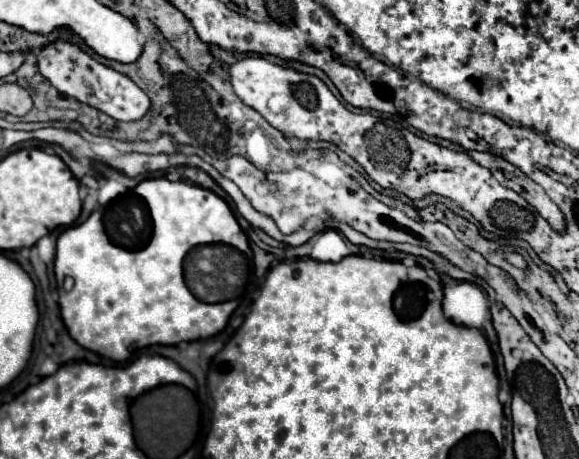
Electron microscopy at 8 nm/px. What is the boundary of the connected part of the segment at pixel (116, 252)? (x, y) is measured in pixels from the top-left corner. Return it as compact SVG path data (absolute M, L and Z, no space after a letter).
M165 177L141 181L139 187L145 189L145 197L137 195L135 191L127 191L107 205L97 207L85 223L65 229L57 239L57 283L63 283L65 277L75 279L75 287L71 291L63 291L59 285L59 305L65 327L79 345L111 361L125 361L123 351L127 353L127 349L137 351L149 345L177 345L181 341L195 341L199 337L207 339L225 329L240 301L203 303L193 297L185 285L181 265L191 247L205 243L227 243L237 247L248 258L252 257L247 235L237 223L231 207L213 191L187 181L169 181Z

